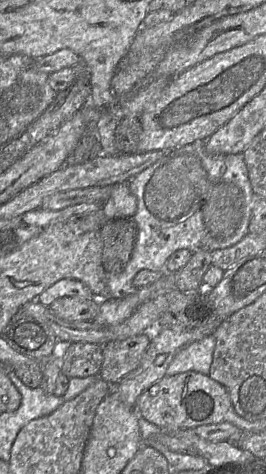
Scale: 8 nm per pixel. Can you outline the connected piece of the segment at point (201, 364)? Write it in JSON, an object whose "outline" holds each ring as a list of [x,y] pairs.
{"outline":[[[211,335],[185,345],[176,353],[165,376],[170,377],[189,371],[208,375],[215,344],[216,340]]]}

